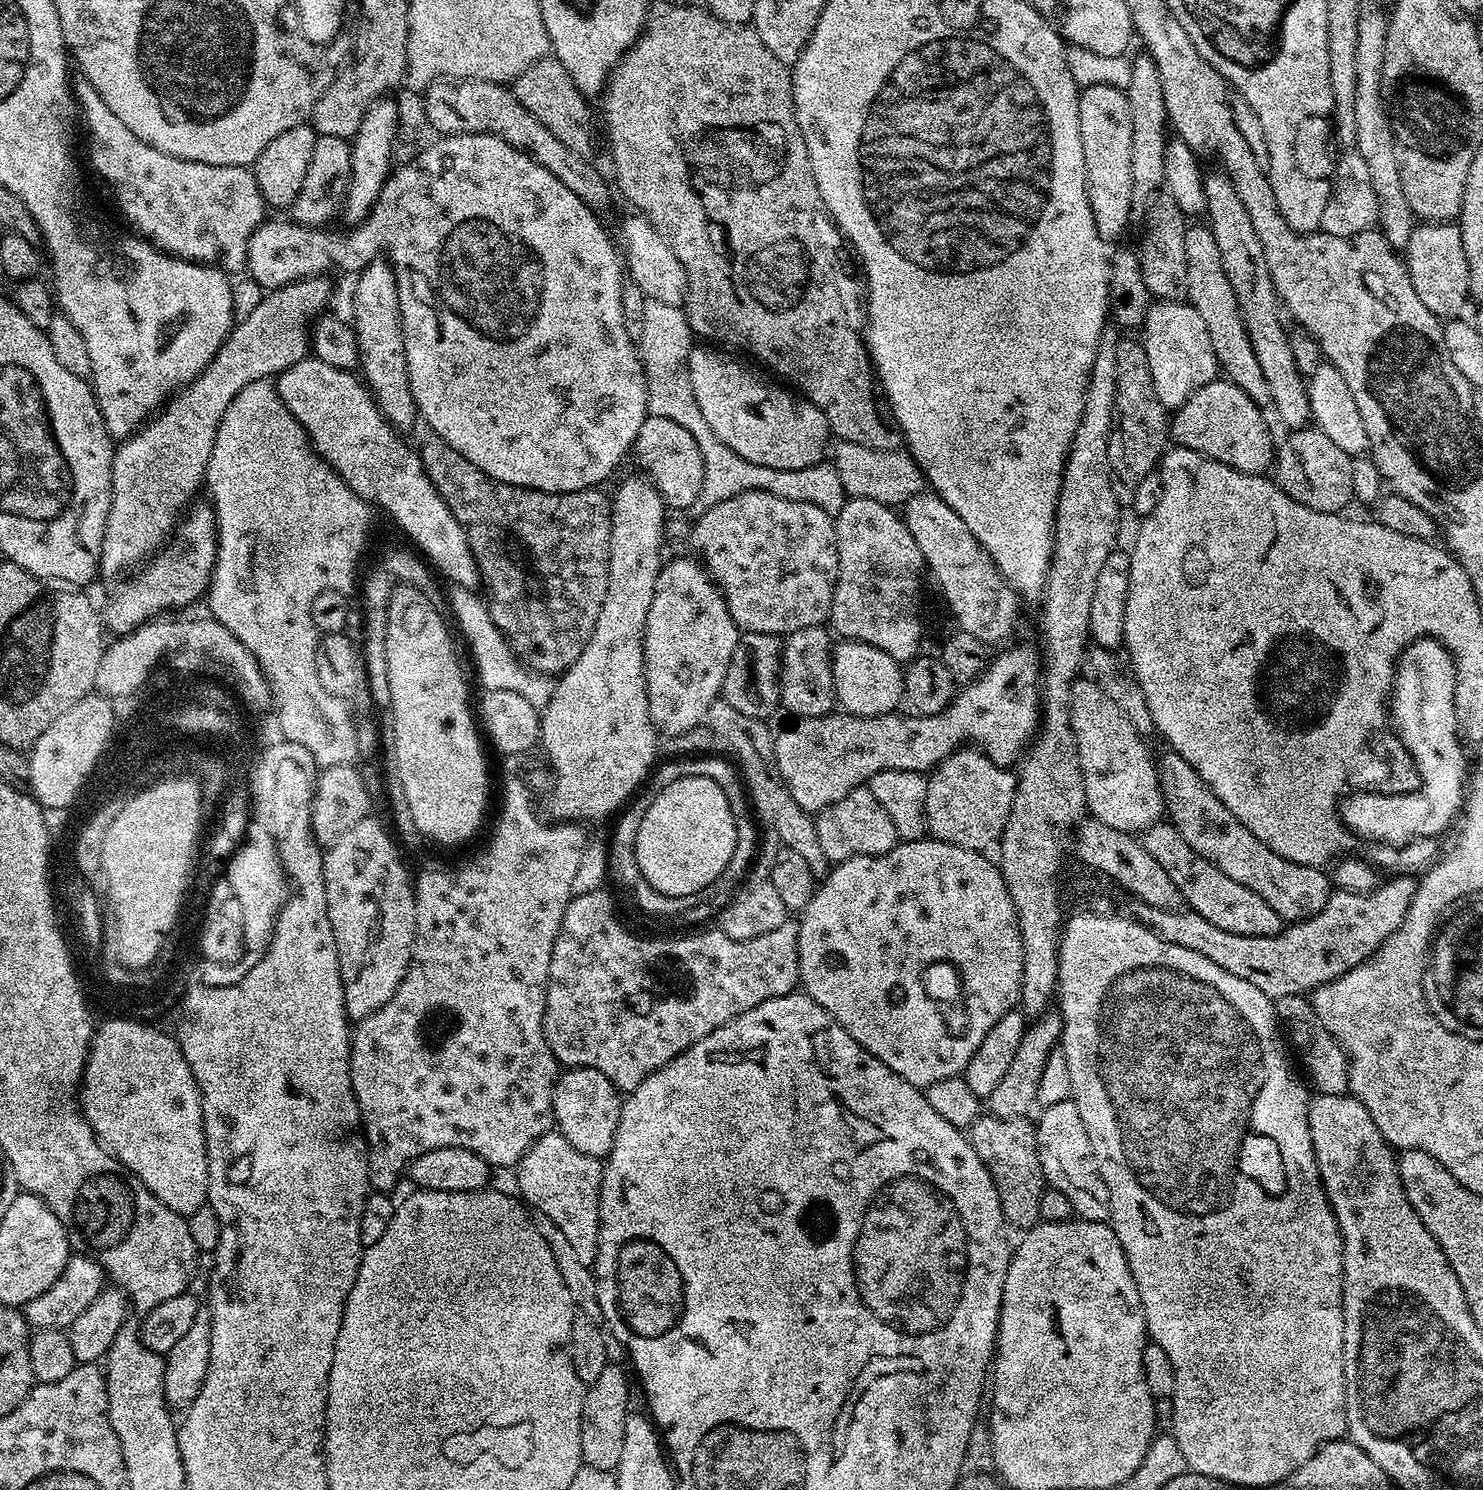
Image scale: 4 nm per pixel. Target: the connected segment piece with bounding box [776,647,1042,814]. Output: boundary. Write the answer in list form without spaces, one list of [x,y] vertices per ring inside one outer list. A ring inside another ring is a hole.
[[[1009,647],[1007,650],[1009,652],[1004,652],[1001,654],[1001,656],[996,656],[994,658],[991,657],[990,663],[987,665],[987,667],[984,669],[984,671],[979,676],[979,679],[976,679],[972,681],[970,684],[963,685],[959,689],[958,695],[952,699],[952,705],[948,707],[946,710],[942,710],[938,714],[934,714],[933,716],[921,716],[916,714],[911,714],[912,716],[896,716],[897,713],[895,711],[886,712],[882,716],[853,716],[851,714],[839,714],[840,716],[836,716],[837,714],[829,714],[826,716],[810,716],[807,718],[800,718],[795,721],[796,725],[793,726],[793,728],[788,728],[785,730],[784,733],[779,733],[779,735],[776,736],[776,765],[778,766],[778,770],[780,771],[780,779],[783,780],[784,785],[788,787],[790,790],[790,794],[794,798],[794,802],[798,802],[798,806],[802,806],[804,809],[807,810],[807,812],[811,812],[813,814],[819,814],[820,811],[822,811],[823,808],[827,807],[828,804],[834,804],[841,800],[842,798],[846,798],[846,794],[850,794],[850,790],[854,790],[855,788],[859,788],[861,786],[867,785],[868,781],[871,780],[872,776],[874,774],[878,774],[882,770],[906,770],[907,772],[919,772],[921,774],[927,773],[929,770],[935,769],[936,765],[941,764],[943,760],[948,757],[951,752],[959,752],[961,748],[965,746],[975,746],[979,751],[984,752],[989,756],[991,760],[994,761],[994,763],[1001,765],[1001,766],[1012,766],[1012,763],[1019,761],[1021,757],[1025,755],[1026,749],[1031,745],[1039,727],[1040,727],[1040,721],[1042,719],[1042,664],[1041,661],[1038,659],[1037,653],[1036,656],[1034,653],[1031,652],[1028,648],[1012,648]]]

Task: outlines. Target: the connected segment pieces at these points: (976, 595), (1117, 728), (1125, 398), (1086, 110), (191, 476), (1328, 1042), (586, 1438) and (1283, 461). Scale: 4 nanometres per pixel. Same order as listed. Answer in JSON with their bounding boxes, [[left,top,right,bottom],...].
[[902,490,1022,646],[1070,679,1166,834],[1108,338,1170,506],[1078,86,1134,242],[100,276,332,577],[1274,995,1349,1096],[582,1362,630,1472],[1274,426,1354,512]]

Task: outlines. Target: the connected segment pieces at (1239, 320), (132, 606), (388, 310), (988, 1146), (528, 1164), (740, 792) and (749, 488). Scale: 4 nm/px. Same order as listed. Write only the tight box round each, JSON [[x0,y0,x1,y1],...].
[[1186,222,1271,405],[106,506,216,634],[352,258,417,430],[970,1114,1046,1230],[514,1130,604,1265],[607,756,757,916],[638,299,846,514]]

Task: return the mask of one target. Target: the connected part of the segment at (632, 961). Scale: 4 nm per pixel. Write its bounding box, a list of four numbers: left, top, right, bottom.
[544,890,800,1094]

